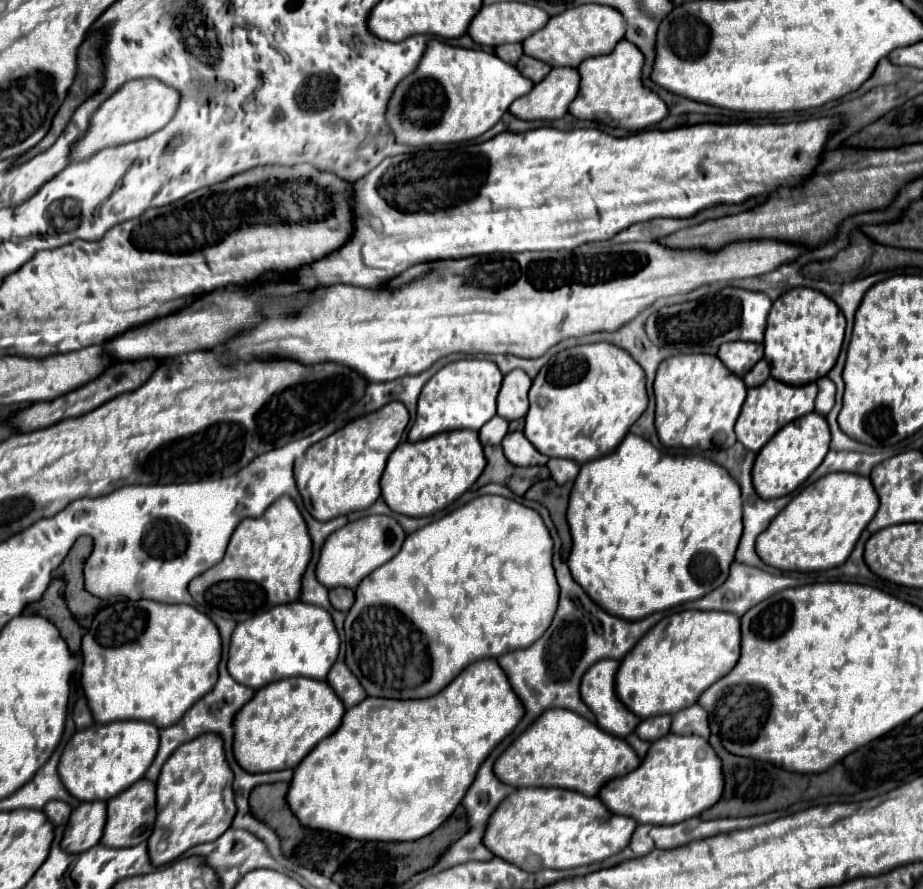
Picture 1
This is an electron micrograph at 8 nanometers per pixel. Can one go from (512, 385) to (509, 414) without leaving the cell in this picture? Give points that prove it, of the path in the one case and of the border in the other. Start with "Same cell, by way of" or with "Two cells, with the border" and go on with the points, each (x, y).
Same cell, by way of (506, 407)

